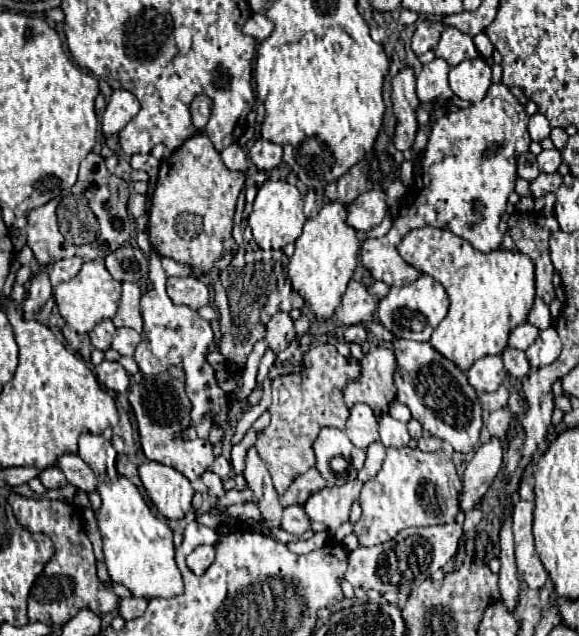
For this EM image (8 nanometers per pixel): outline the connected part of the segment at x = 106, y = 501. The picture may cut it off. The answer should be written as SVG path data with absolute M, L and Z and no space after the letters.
M124 476L118 482L102 482L98 486L102 508L98 512L98 528L104 540L104 562L114 584L122 584L132 596L154 600L172 598L184 592L182 574L174 560L172 530L161 518L156 518L138 488Z

